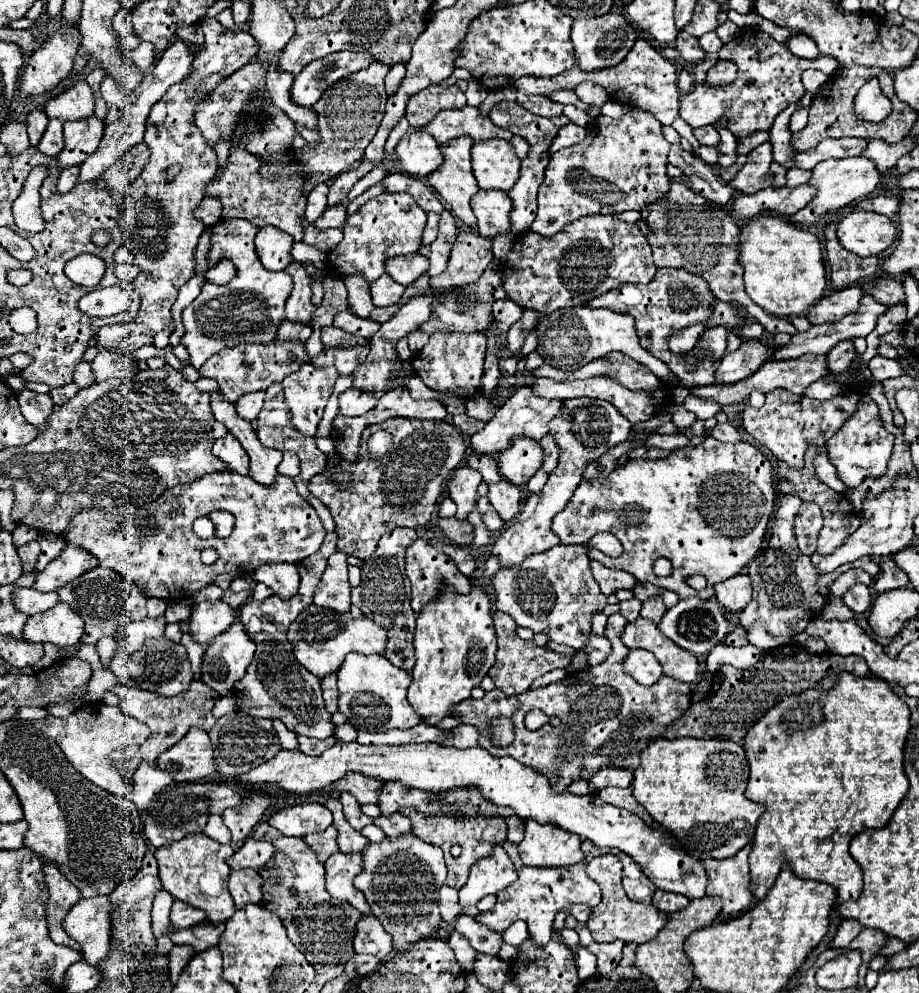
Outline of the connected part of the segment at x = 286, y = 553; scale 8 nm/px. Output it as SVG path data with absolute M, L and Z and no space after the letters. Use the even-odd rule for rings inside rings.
M227 470L205 474L191 484L173 486L147 508L121 506L81 512L71 520L69 530L63 536L69 544L77 544L97 556L101 566L117 570L135 582L147 596L163 598L167 602L185 602L197 590L213 584L213 578L219 574L239 578L263 564L301 562L319 550L325 530L315 508L295 490L293 478L277 474L275 482L265 486L251 476ZM215 510L231 512L235 516L235 528L227 538L213 536L201 540L191 530L193 520L209 516ZM205 548L213 548L219 554L211 566L201 562L201 552Z

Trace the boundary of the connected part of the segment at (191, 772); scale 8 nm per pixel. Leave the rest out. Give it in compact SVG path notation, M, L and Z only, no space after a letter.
M191 728L181 740L179 744L171 746L169 750L165 750L159 756L159 768L169 772L171 778L175 782L195 782L195 780L203 780L205 776L211 776L215 772L215 754L213 754L213 746L209 742L209 736L205 730L201 728Z

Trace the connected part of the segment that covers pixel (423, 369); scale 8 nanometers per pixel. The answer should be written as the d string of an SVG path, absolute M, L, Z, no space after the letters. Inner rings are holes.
M481 332L431 334L425 348L419 350L411 358L411 366L413 366L415 374L425 382L425 386L429 386L433 390L451 390L451 392L461 394L463 398L469 398L481 386L485 350L487 350L487 338Z

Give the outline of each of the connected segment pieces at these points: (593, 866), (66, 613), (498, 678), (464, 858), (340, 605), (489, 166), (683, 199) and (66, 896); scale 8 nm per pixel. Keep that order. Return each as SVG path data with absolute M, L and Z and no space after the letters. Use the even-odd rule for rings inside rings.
M605 854L597 856L587 864L587 874L595 882L599 882L603 900L599 906L593 908L593 914L587 922L587 928L593 934L595 942L613 942L613 940L623 940L623 942L635 942L643 944L659 934L659 930L667 924L667 914L653 908L651 904L637 904L627 898L623 886L621 886L621 860L615 854Z
M59 602L43 614L29 616L23 628L29 642L51 642L57 646L75 646L83 636L83 618L67 604Z
M495 610L493 612L493 624L495 624L495 636L497 636L497 660L495 664L491 666L489 670L489 676L493 678L495 686L499 690L503 690L505 694L513 696L513 694L521 694L525 692L531 682L555 668L565 668L567 662L569 662L569 656L561 656L561 654L555 654L555 652L549 652L545 648L539 648L535 646L531 640L521 640L517 634L515 634L515 620L509 618L509 614L505 612L499 612Z
M405 808L403 814L411 820L413 834L417 838L421 838L421 840L425 840L429 844L435 844L435 846L439 846L445 852L445 862L447 862L447 868L449 868L445 884L449 884L453 888L461 888L467 882L469 868L479 858L489 856L497 844L503 844L507 840L505 820L501 816L495 816L495 818L477 816L477 818L465 818L465 820L457 820L457 818L451 818L451 816L433 816L431 818L431 816L425 816L425 814L421 814L421 812L413 810L413 808ZM453 844L461 844L463 846L463 854L459 858L451 856L451 846Z
M337 550L329 556L327 568L321 576L321 582L315 590L315 604L321 608L335 610L339 614L349 612L351 608L351 586L347 580L347 554Z
M491 138L487 142L477 142L477 144L473 144L471 158L473 158L473 174L477 178L479 188L483 188L483 190L503 190L503 192L509 192L513 188L513 184L517 182L517 178L519 178L517 174L519 174L521 160L515 156L515 150L513 150L509 140Z
M671 180L669 192L661 200L651 202L641 210L637 226L653 248L653 264L657 268L683 268L695 276L701 276L717 300L739 302L767 332L789 332L791 336L797 334L795 326L787 318L775 318L763 312L747 296L743 288L743 266L739 264L739 224L727 218L725 208L691 192L685 182Z
M45 864L43 874L45 874L47 888L49 888L49 902L47 902L49 936L57 944L79 950L79 944L75 940L71 940L71 936L65 934L61 922L63 922L63 916L71 910L71 906L81 900L81 892L53 864Z

